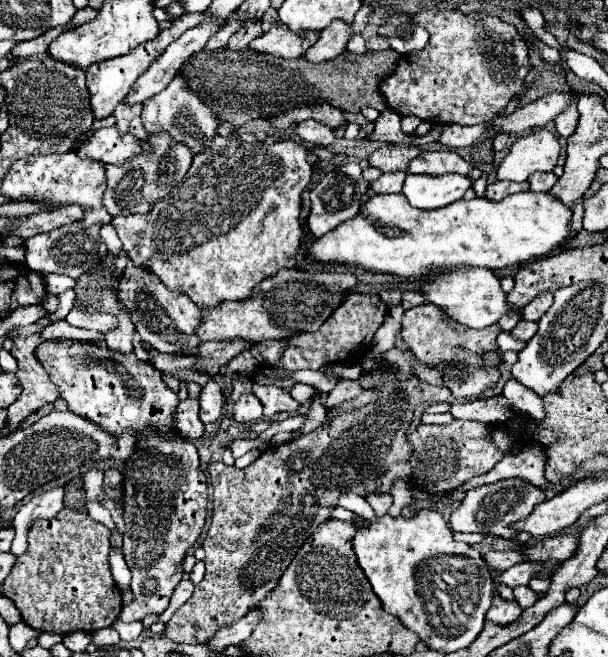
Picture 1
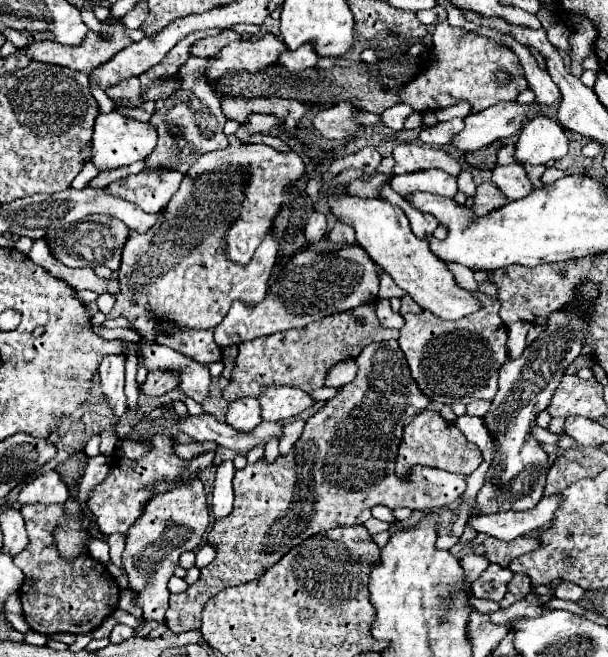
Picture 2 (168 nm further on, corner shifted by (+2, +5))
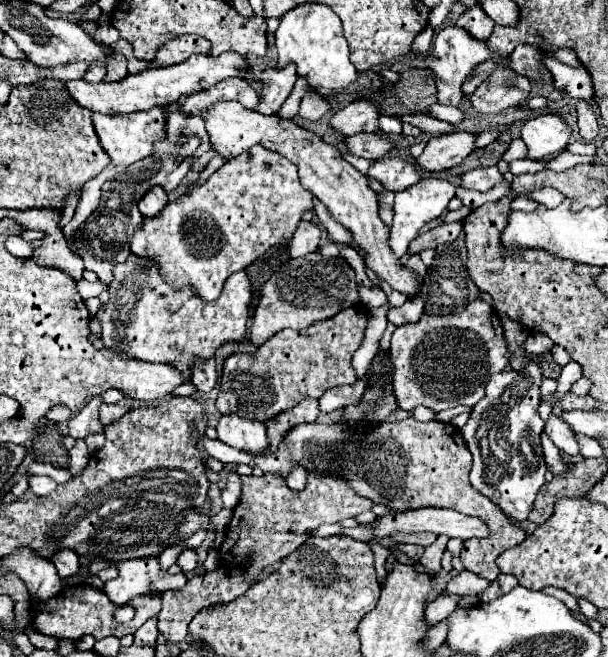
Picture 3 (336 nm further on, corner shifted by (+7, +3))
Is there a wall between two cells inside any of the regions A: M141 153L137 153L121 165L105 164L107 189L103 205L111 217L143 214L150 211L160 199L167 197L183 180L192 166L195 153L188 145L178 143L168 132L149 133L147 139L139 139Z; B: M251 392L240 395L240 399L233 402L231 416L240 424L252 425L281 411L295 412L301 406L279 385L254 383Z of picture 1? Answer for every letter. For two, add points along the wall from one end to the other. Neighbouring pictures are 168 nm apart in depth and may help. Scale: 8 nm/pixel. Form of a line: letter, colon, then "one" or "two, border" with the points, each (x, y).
A: one
B: two, border (252, 392), (262, 405), (263, 417)

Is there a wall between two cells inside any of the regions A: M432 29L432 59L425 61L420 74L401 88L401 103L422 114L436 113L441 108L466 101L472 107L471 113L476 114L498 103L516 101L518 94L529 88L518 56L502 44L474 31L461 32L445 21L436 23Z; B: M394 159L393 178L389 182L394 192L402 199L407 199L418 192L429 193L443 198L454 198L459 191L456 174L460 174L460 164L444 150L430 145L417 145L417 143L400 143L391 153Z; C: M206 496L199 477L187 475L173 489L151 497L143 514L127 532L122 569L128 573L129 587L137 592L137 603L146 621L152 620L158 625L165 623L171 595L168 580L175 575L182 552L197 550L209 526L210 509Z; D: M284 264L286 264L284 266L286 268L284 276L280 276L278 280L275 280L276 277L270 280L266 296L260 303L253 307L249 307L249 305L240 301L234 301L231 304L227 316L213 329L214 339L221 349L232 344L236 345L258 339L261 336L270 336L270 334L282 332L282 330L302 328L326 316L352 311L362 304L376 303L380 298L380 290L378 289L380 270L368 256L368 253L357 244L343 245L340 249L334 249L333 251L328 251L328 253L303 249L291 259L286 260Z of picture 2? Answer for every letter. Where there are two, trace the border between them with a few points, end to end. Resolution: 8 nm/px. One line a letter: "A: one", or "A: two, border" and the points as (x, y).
A: one
B: two, border (393, 175), (439, 168), (453, 176)
C: one
D: one

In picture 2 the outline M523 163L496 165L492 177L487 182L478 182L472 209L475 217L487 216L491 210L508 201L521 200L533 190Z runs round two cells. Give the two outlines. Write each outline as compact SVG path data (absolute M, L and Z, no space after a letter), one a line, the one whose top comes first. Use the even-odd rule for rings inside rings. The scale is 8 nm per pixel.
M522 164L496 165L492 170L492 177L489 181L500 189L505 199L509 201L521 200L533 190L533 184L526 175Z
M480 181L471 207L475 217L483 217L487 216L487 213L490 213L491 210L508 203L508 201L500 192L500 189L492 185L492 182Z

